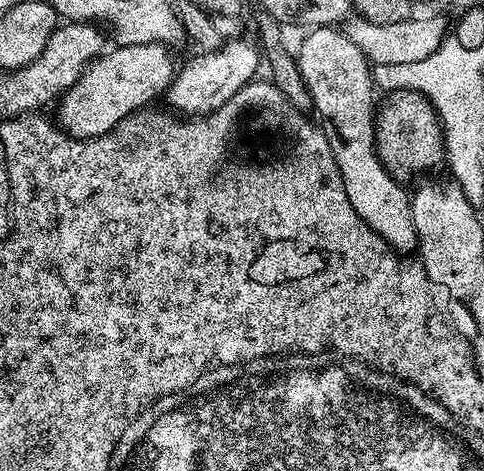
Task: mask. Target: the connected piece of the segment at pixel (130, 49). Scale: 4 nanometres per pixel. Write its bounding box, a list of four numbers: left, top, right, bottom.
[56,43,176,138]

